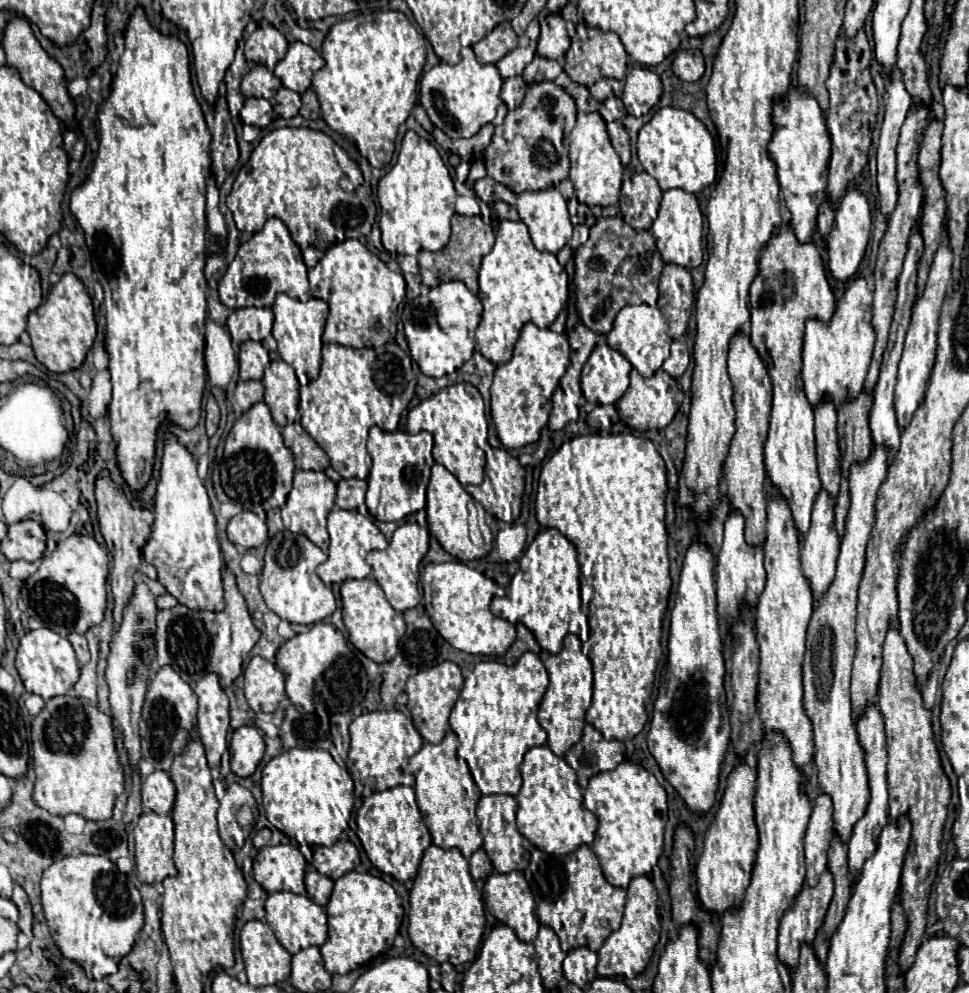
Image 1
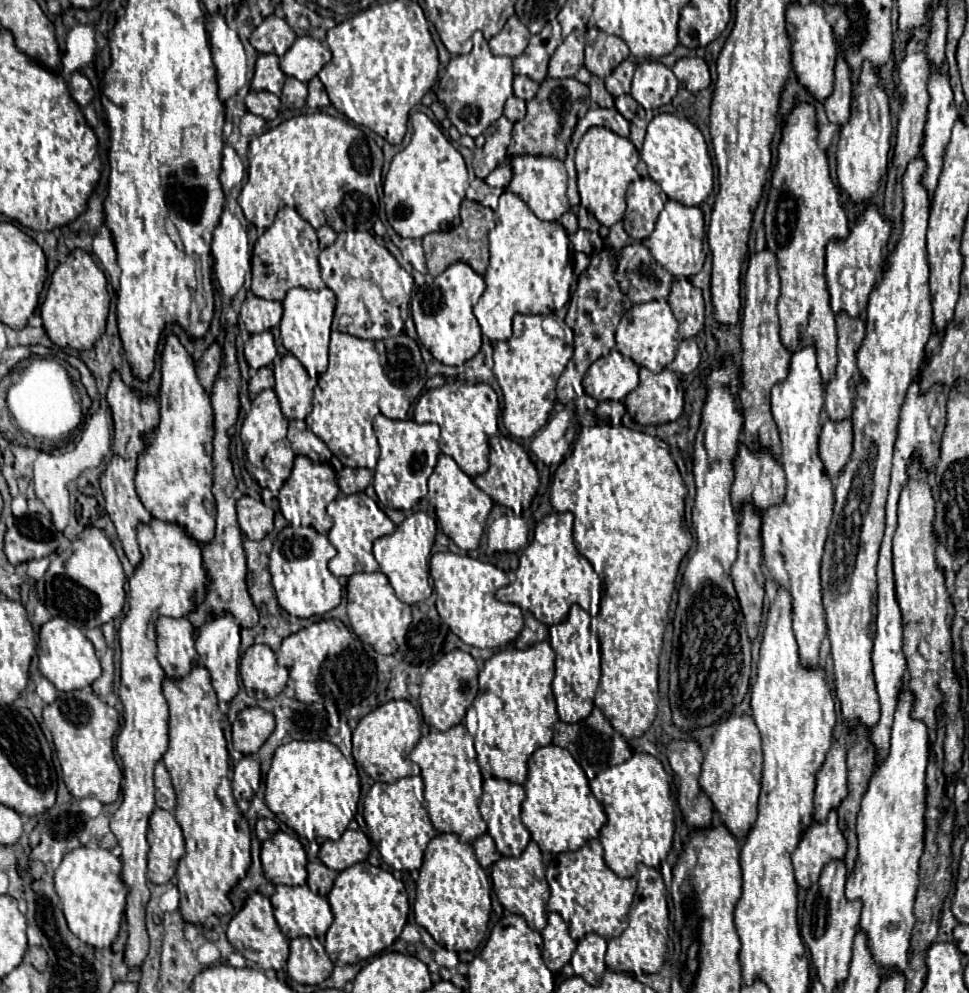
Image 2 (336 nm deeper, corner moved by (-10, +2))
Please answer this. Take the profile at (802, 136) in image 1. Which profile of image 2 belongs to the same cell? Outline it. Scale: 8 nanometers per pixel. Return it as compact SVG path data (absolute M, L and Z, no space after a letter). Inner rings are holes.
M792 4L786 12L786 30L792 48L792 70L798 82L812 94L814 100L826 102L830 90L834 90L834 66L836 66L836 44L832 28L824 18L824 10L818 4Z

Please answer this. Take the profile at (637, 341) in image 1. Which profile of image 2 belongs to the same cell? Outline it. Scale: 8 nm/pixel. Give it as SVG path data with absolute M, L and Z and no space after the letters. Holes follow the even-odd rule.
M646 302L632 306L620 320L616 328L616 349L624 356L632 358L638 366L660 374L674 360L678 348L678 322L668 306L668 302Z

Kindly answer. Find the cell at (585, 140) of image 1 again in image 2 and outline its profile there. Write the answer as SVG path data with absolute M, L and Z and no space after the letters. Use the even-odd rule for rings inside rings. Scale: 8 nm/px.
M592 126L576 148L576 170L578 170L578 192L580 204L596 216L596 220L604 226L612 226L622 220L626 210L626 188L632 180L638 178L636 164L640 160L638 150L628 138L614 134L604 126Z

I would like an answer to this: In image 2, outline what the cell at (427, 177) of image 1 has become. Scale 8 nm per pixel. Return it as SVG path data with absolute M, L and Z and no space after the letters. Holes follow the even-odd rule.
M422 112L412 116L412 140L398 152L384 178L384 204L390 226L402 238L424 238L430 232L446 232L460 222L460 204L468 190L468 172L462 154L448 142L442 130Z

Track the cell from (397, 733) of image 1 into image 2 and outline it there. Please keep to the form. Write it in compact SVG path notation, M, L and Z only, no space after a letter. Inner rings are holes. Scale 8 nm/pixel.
M392 700L380 708L372 710L368 716L364 716L358 722L356 730L352 732L352 754L356 764L360 764L368 776L374 778L376 782L392 784L400 778L420 775L420 767L410 760L410 752L414 750L418 740L420 740L420 716L418 716L416 708L408 700Z

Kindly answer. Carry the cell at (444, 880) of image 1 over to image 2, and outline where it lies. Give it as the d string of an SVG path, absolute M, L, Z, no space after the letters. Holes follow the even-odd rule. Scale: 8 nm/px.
M438 834L424 850L414 902L416 924L428 930L446 950L476 950L488 932L490 892L492 884L486 870L478 864L472 844L460 842L456 834Z

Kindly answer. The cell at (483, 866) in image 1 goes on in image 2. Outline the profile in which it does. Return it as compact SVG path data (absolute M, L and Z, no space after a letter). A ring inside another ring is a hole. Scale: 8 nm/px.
M482 834L476 842L474 842L474 850L478 856L478 862L482 868L490 868L498 858L502 858L502 854L496 850L494 840L490 838L490 834Z

